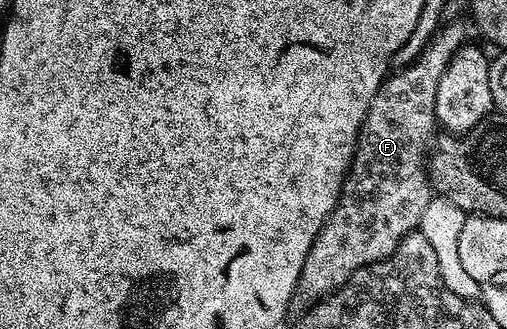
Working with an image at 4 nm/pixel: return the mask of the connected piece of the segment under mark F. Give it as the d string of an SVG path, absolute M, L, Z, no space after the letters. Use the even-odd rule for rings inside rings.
M454 22L451 26L443 25L438 33L431 38L430 43L420 52L418 58L413 59L403 68L399 74L391 73L389 77L382 83L382 87L376 92L376 96L372 100L372 104L368 108L368 112L364 116L364 124L362 132L358 135L358 147L354 149L354 158L350 162L350 170L346 174L346 179L342 185L342 191L338 197L336 208L331 212L330 218L322 226L322 231L316 236L316 240L312 244L312 248L308 252L308 256L304 260L304 268L298 277L298 283L294 289L294 295L290 297L290 310L296 312L305 312L314 305L315 302L321 302L323 298L327 298L333 294L335 290L340 289L347 280L353 276L360 268L371 266L377 262L384 261L388 256L392 256L392 252L396 252L396 248L400 244L400 240L404 240L404 236L408 236L412 231L419 229L424 221L424 208L430 203L432 197L432 187L428 177L428 147L431 145L432 139L435 137L436 119L434 116L434 105L436 104L436 88L440 86L440 76L444 76L444 68L448 68L450 57L454 55L461 46L467 45L466 26L462 22Z

